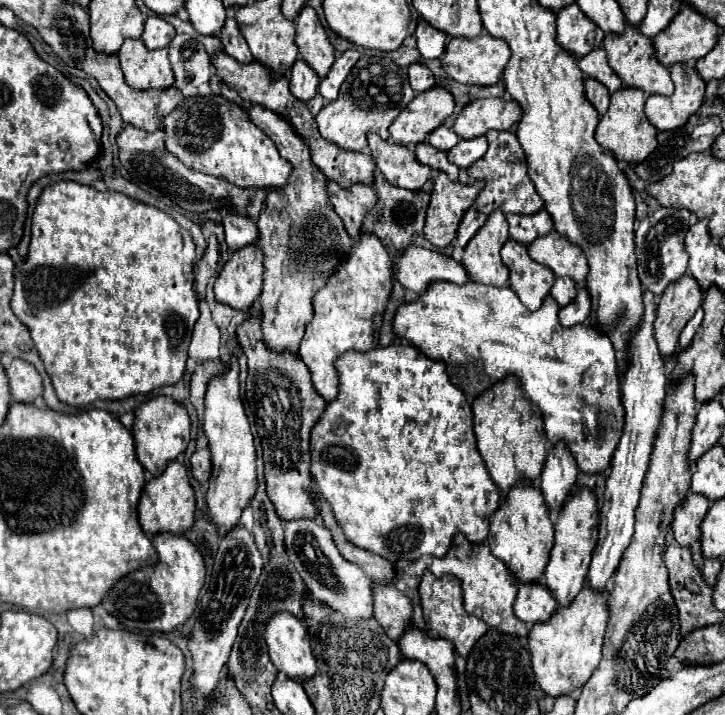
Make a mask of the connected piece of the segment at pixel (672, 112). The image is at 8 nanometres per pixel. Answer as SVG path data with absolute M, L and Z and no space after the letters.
M674 64L670 72L674 94L670 98L654 94L646 100L646 116L660 132L682 128L704 102L704 80L696 74L694 68Z

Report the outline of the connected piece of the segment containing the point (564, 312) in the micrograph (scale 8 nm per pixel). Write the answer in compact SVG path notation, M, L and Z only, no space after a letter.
M580 288L576 298L568 306L560 308L560 324L576 326L580 322L586 322L588 316L590 316L590 296L586 288Z

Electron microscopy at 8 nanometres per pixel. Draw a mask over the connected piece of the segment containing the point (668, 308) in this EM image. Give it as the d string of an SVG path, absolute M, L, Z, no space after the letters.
M684 274L676 284L670 284L670 288L664 290L664 294L660 296L660 302L658 302L658 310L656 310L656 320L654 320L654 336L656 336L656 342L658 342L658 348L660 348L660 354L664 358L670 358L674 356L676 348L678 348L678 334L680 334L680 348L688 348L696 330L700 328L702 324L702 318L704 318L704 312L700 308L702 304L702 296L704 292L700 292L700 286L696 284L696 280L692 280L690 274Z

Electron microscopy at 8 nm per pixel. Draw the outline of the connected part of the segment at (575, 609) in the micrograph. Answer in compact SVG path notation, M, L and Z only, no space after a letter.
M584 584L584 590L568 608L558 608L558 612L552 614L552 620L534 624L530 628L528 650L532 658L532 670L540 690L546 696L570 696L576 688L584 686L590 680L602 658L606 624L608 592L594 592L588 584Z

